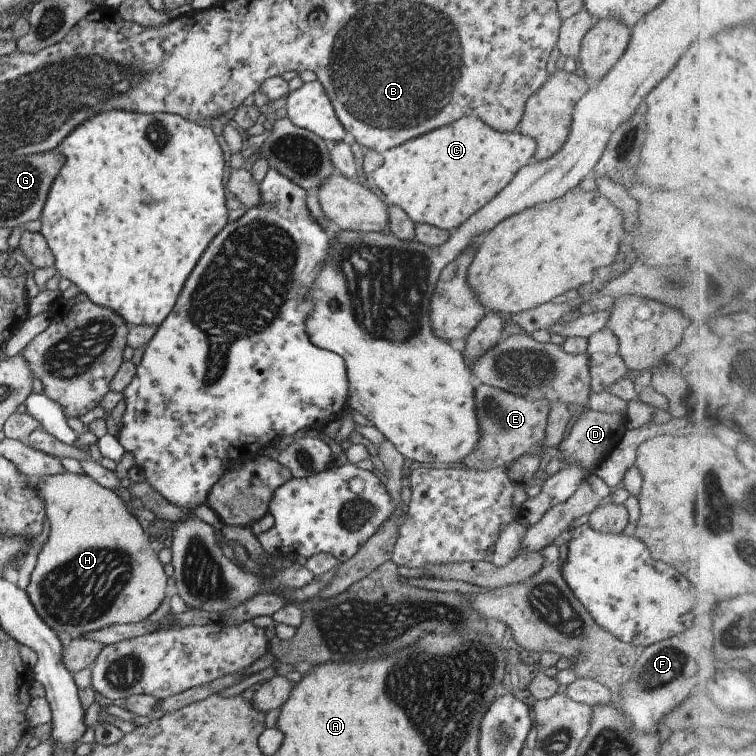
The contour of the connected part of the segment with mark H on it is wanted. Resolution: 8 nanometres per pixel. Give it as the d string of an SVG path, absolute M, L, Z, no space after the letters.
M61 471L29 480L36 485L36 494L44 505L43 514L49 522L49 534L37 553L35 566L24 589L39 618L55 633L65 632L71 637L113 624L145 620L165 598L167 578L156 557L156 545L149 542L126 504L85 473Z

